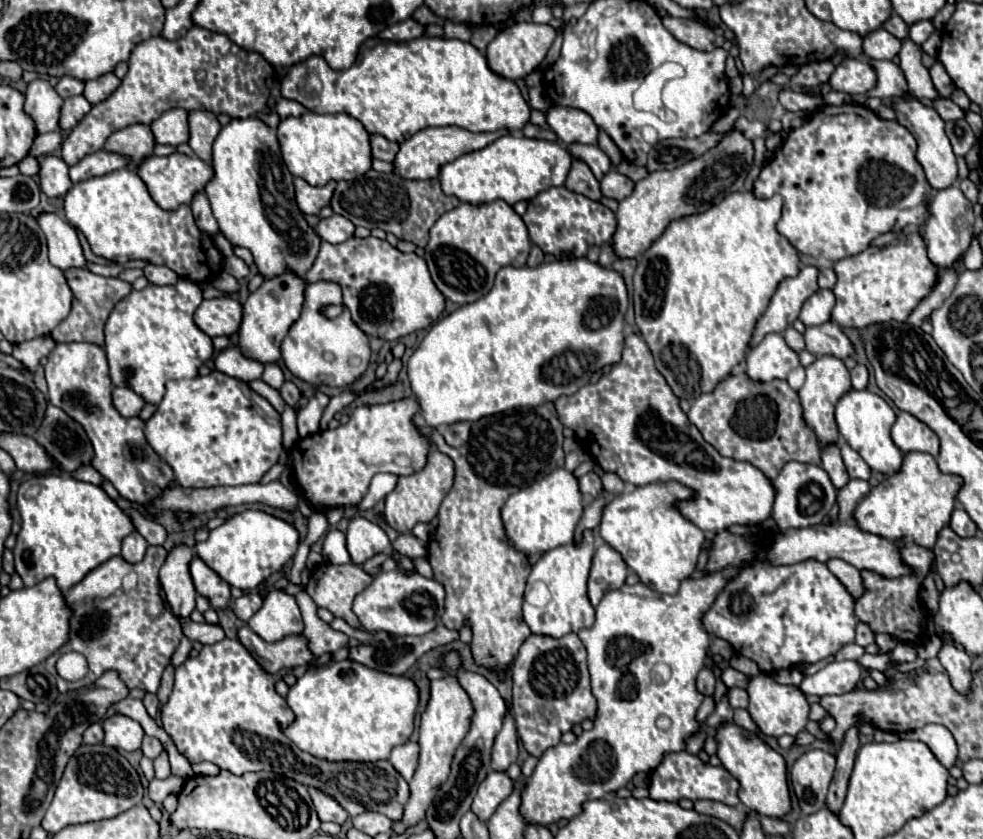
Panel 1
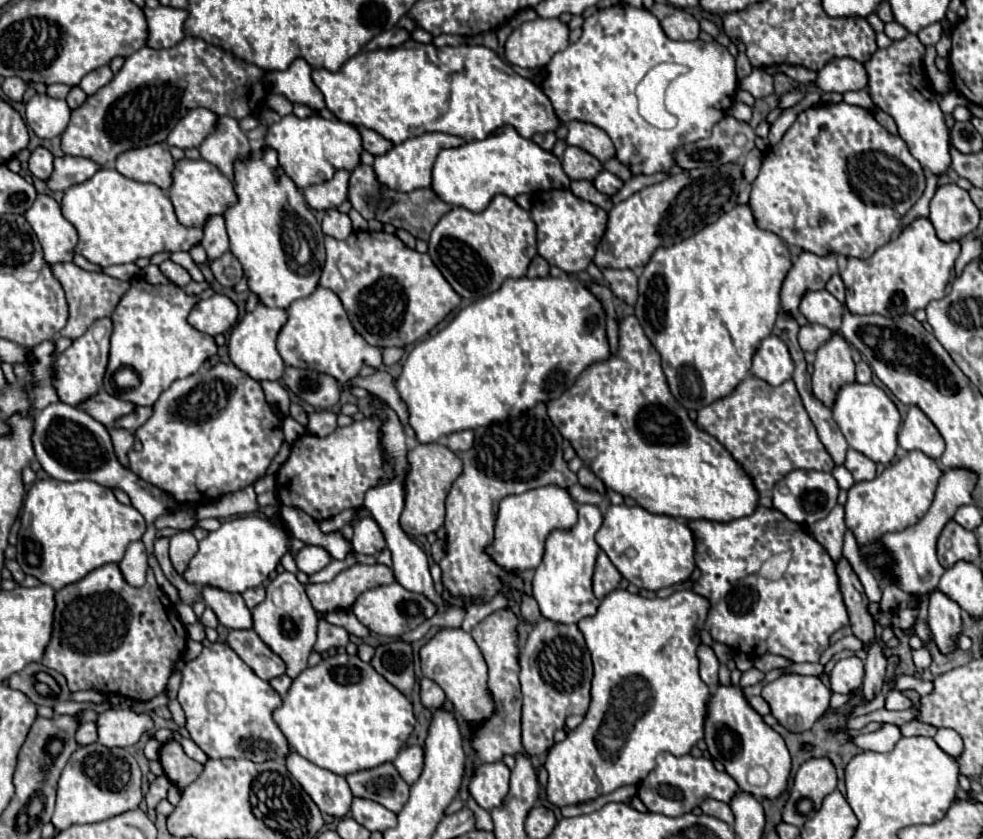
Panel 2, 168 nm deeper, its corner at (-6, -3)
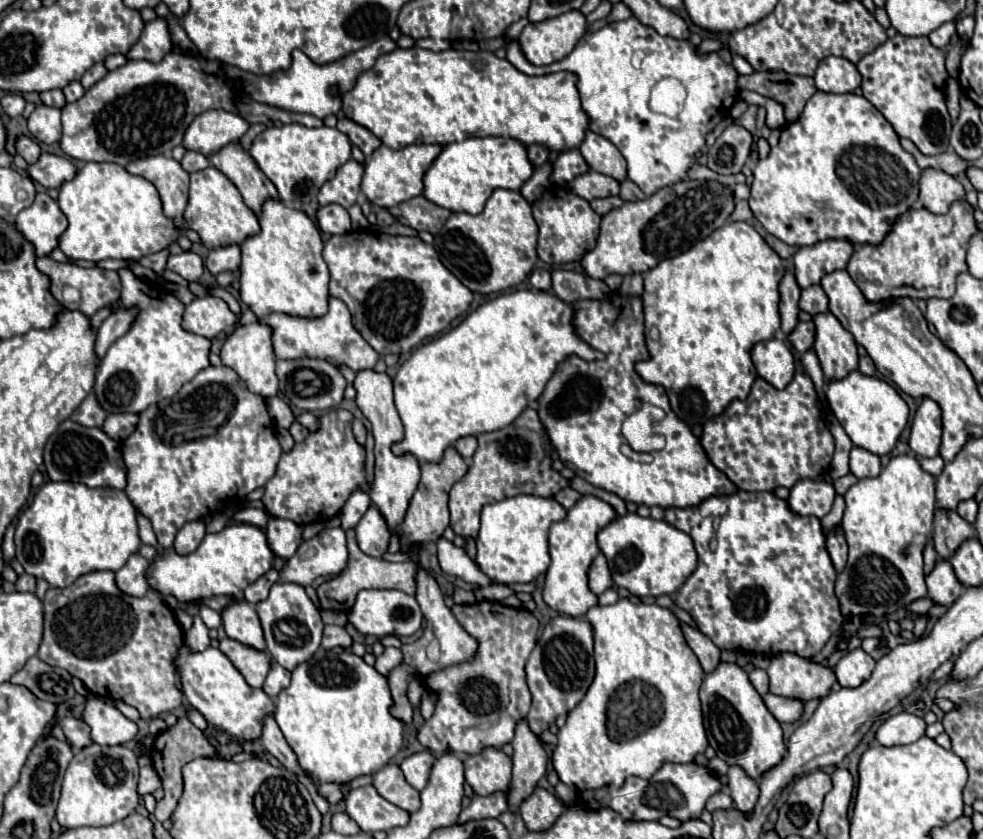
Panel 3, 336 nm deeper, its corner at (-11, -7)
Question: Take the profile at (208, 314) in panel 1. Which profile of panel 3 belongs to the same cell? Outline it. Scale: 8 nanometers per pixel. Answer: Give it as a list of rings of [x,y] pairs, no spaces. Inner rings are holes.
[[[204,296],[192,300],[186,306],[182,326],[192,334],[200,334],[204,338],[216,338],[220,332],[230,330],[236,324],[236,314],[228,308],[228,304],[214,296]]]

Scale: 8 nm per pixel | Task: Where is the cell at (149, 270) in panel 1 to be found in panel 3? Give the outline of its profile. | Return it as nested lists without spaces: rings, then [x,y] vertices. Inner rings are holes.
[[[184,252],[184,254],[176,254],[168,258],[168,270],[180,274],[188,282],[198,282],[204,270],[204,262],[194,252]]]

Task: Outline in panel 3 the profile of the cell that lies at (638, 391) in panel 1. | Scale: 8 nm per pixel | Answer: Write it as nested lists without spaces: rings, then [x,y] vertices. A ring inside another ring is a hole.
[[[614,292],[608,300],[582,300],[582,302],[574,302],[574,306],[576,306],[576,332],[592,348],[604,352],[606,358],[584,362],[582,358],[572,356],[572,358],[564,360],[558,366],[554,378],[548,382],[544,394],[538,398],[540,420],[544,422],[548,436],[552,440],[552,446],[560,454],[560,460],[586,482],[590,482],[602,490],[608,490],[626,502],[644,504],[648,508],[652,508],[652,506],[660,506],[662,510],[692,508],[692,506],[700,506],[710,496],[728,496],[728,494],[738,492],[736,486],[732,486],[732,482],[728,482],[728,478],[724,478],[724,474],[720,474],[720,470],[716,470],[716,466],[712,466],[712,462],[708,462],[708,456],[704,454],[700,440],[692,434],[690,426],[684,420],[680,420],[674,414],[674,410],[670,408],[664,388],[658,384],[644,382],[634,368],[638,362],[650,358],[650,352],[646,348],[646,336],[644,336],[642,300],[640,298],[624,298],[618,292]],[[642,404],[652,404],[666,412],[664,420],[662,420],[662,436],[666,438],[666,446],[660,452],[652,454],[654,460],[650,464],[630,460],[620,452],[622,422],[626,420],[626,414],[634,414]]]

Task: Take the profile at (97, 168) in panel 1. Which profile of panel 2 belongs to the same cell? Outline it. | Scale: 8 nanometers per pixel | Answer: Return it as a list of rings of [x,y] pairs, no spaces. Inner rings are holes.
[[[59,156],[53,162],[51,178],[45,180],[49,190],[67,190],[73,184],[85,182],[91,178],[99,166],[89,158],[75,158],[75,156]]]

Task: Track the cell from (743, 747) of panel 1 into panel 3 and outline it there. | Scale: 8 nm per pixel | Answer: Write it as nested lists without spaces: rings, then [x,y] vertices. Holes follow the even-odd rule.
[[[720,662],[712,674],[706,674],[700,688],[700,700],[708,742],[716,750],[716,756],[728,766],[740,766],[752,780],[758,782],[762,774],[782,762],[786,754],[782,728],[776,718],[772,718],[760,694],[756,694],[750,684],[748,674],[740,666]]]

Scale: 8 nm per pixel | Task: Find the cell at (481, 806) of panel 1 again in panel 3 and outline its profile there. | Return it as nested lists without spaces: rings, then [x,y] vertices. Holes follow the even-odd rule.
[[[482,750],[480,754],[468,756],[464,760],[466,782],[472,786],[474,794],[490,796],[494,792],[506,792],[510,788],[512,760],[502,750]]]

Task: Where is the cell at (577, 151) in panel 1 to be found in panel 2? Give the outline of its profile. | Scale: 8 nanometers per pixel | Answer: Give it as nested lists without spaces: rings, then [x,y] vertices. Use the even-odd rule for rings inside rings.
[[[575,146],[565,148],[561,166],[563,166],[563,172],[571,180],[593,180],[599,174],[599,170],[603,170],[603,166],[597,158],[593,158],[591,154],[587,154],[585,150],[575,148]]]

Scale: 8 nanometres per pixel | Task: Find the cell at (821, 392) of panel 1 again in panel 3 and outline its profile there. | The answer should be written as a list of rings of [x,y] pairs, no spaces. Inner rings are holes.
[[[834,314],[814,316],[816,342],[814,350],[818,354],[820,366],[824,370],[824,380],[842,380],[850,372],[858,370],[858,352],[852,334],[836,320]]]

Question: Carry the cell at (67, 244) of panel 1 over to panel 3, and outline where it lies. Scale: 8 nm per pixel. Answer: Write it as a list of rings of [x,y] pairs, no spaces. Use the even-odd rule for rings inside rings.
[[[46,192],[36,194],[30,208],[24,208],[16,216],[18,230],[36,246],[38,256],[48,256],[58,248],[60,236],[68,228],[68,220],[60,214],[60,206]]]

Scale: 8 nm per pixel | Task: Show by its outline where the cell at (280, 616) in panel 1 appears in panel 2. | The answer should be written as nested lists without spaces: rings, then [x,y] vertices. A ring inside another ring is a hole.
[[[279,572],[277,578],[267,586],[267,598],[259,606],[255,606],[255,610],[253,610],[253,630],[259,634],[263,644],[267,648],[271,648],[273,652],[277,652],[277,656],[285,662],[287,676],[291,676],[291,678],[297,678],[297,674],[307,668],[307,658],[309,658],[313,644],[315,644],[315,638],[317,638],[317,622],[319,622],[319,616],[313,610],[309,598],[305,594],[305,586],[291,572]],[[283,582],[291,582],[301,594],[301,604],[291,612],[285,612],[271,602],[271,592],[277,586],[281,586]]]

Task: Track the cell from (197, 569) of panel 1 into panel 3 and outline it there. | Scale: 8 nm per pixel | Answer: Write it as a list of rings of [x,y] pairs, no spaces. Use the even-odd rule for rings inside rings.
[[[234,600],[230,602],[222,612],[222,624],[228,634],[228,638],[234,638],[246,646],[264,650],[264,636],[262,636],[262,626],[258,620],[258,614],[252,604],[244,600]]]

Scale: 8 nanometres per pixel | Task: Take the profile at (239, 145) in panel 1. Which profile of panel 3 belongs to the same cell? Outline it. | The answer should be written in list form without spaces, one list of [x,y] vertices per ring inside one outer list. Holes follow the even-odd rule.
[[[268,198],[258,214],[260,232],[242,244],[240,298],[258,316],[274,312],[292,316],[324,316],[328,310],[328,266],[322,250],[324,242],[316,224],[306,212],[286,206],[282,200]]]

